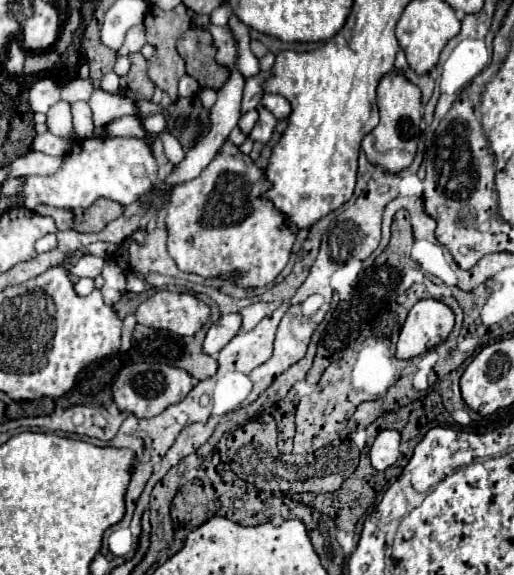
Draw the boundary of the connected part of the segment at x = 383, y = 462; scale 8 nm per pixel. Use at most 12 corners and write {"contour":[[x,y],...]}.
{"contour":[[378,433],[370,459],[384,471],[400,457],[400,433]]}

